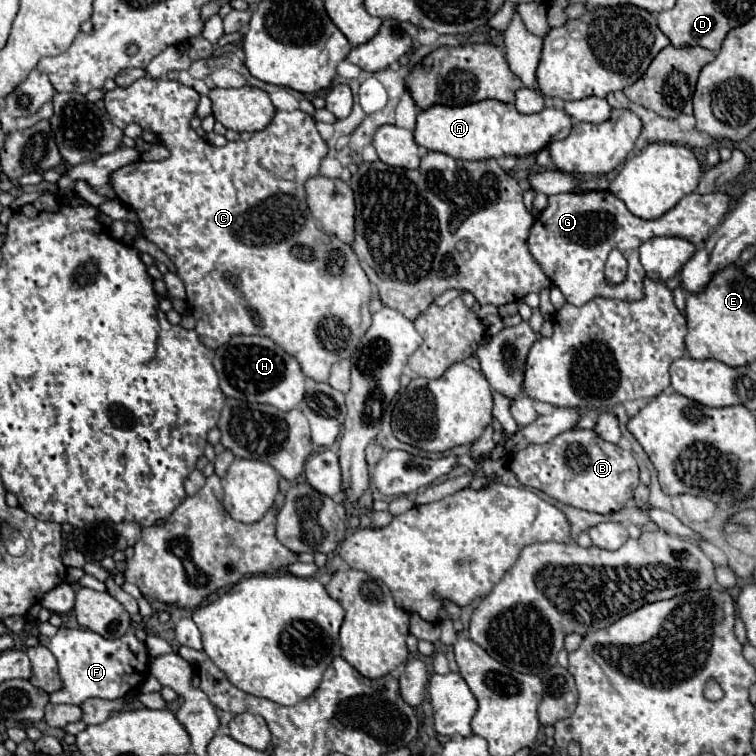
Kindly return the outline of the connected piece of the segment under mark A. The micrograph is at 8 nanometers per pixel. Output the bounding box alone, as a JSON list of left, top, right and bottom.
[415,101,571,159]

